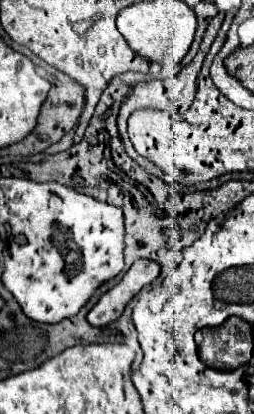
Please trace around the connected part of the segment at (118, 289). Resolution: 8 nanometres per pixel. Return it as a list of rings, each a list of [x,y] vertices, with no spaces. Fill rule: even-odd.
[[[138,259],[134,265],[126,271],[126,275],[110,289],[106,291],[98,303],[88,313],[88,323],[94,327],[104,327],[112,321],[116,321],[126,303],[148,283],[152,283],[160,273],[160,265],[150,259]]]

